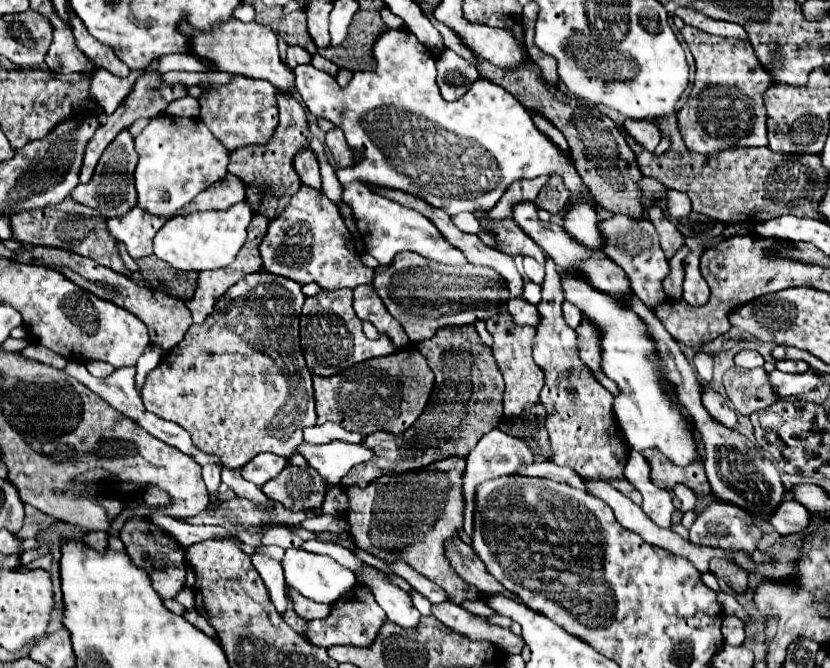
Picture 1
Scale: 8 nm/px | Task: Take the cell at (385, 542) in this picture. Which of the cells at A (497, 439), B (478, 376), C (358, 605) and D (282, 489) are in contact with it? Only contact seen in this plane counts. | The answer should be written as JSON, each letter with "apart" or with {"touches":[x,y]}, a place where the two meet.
{"A":{"touches":[461,479]},"B":{"touches":[442,459]},"C":"apart","D":"apart"}

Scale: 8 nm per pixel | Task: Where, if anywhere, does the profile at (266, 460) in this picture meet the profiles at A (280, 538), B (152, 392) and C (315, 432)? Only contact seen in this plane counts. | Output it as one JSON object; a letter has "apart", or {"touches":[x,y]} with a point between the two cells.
{"A":"apart","B":{"touches":[263,452]},"C":"apart"}

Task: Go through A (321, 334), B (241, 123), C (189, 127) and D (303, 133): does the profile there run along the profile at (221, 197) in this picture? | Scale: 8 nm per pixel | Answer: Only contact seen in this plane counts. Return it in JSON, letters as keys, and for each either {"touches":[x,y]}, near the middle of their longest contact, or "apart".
{"A":"apart","B":"apart","C":{"touches":[199,193]},"D":{"touches":[239,178]}}

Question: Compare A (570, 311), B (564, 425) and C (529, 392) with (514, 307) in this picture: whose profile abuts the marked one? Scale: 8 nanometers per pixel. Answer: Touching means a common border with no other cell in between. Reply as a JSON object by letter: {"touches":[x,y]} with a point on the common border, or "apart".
{"A":"apart","B":{"touches":[537,315]},"C":{"touches":[514,322]}}

